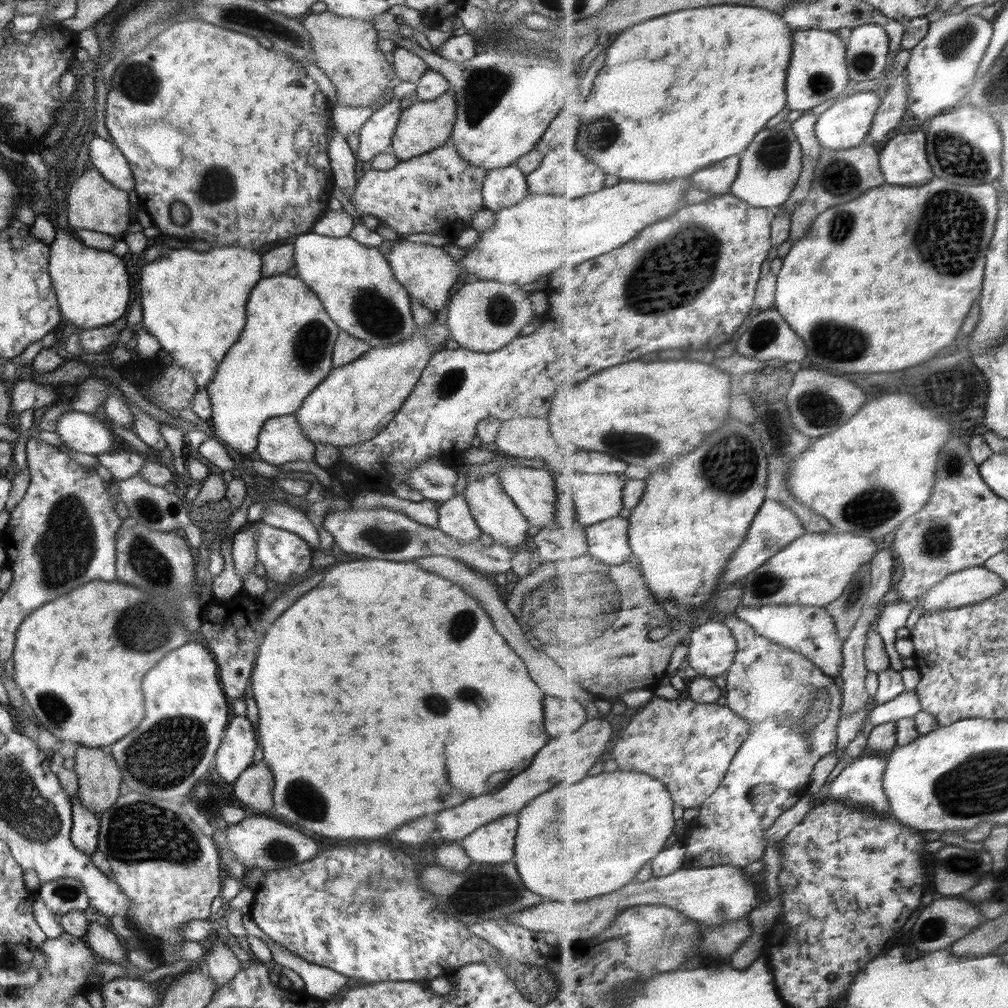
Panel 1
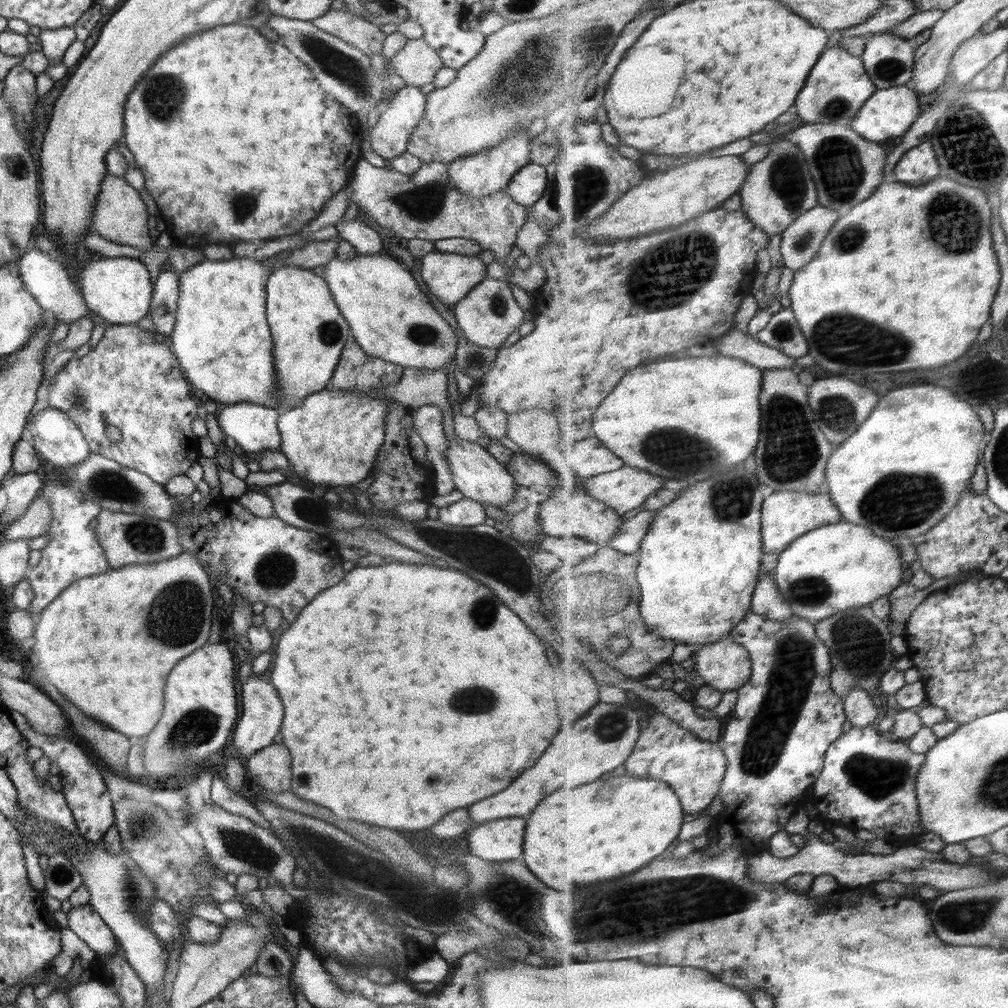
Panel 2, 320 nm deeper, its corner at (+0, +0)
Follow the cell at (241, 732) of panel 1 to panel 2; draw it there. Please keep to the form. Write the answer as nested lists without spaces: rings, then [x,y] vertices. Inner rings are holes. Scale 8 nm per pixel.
[[[252,673],[243,682],[242,716],[238,719],[232,732],[234,736],[232,742],[234,742],[234,748],[236,748],[236,755],[246,760],[254,752],[270,746],[270,742],[274,742],[274,736],[280,732],[282,716],[284,716],[284,706],[278,698],[276,688],[270,684],[268,678],[264,678],[263,674]]]

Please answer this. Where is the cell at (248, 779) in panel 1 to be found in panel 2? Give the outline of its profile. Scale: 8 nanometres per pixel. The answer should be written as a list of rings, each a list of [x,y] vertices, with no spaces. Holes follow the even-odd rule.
[[[282,744],[266,746],[246,759],[246,768],[252,780],[272,792],[284,792],[291,788],[290,752]]]

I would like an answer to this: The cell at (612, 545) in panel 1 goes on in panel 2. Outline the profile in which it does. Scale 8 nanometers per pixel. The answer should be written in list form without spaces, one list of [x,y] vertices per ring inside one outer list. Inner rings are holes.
[[[641,510],[623,517],[622,532],[609,544],[624,554],[641,553],[643,542],[653,529],[659,511]]]

